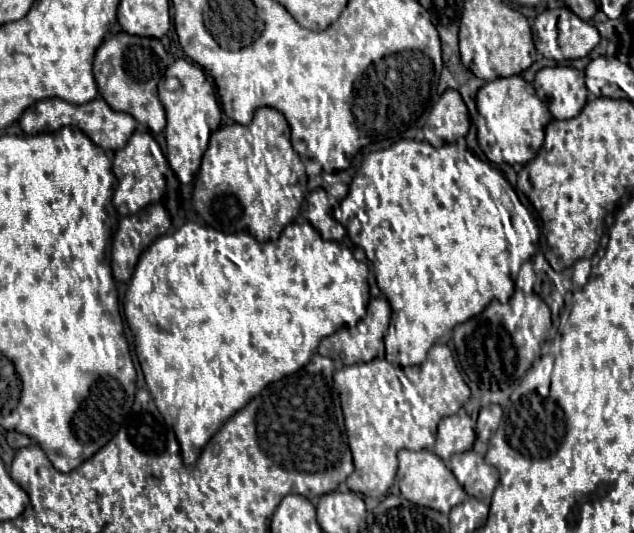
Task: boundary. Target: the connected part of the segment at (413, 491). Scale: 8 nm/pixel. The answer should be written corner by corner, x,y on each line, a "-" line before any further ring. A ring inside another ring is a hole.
402,449
402,451
398,451
398,463
400,463
400,467
398,467
396,481
398,481
402,497
406,497
408,501
422,505
422,507
436,509
440,513
448,513
454,505
460,505
466,499
462,485
458,485
452,471
444,465
444,461
436,453
432,453
428,449
422,449
422,451

